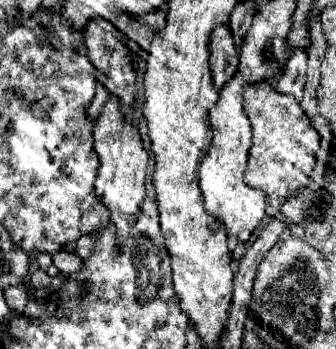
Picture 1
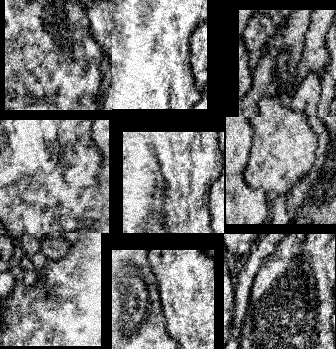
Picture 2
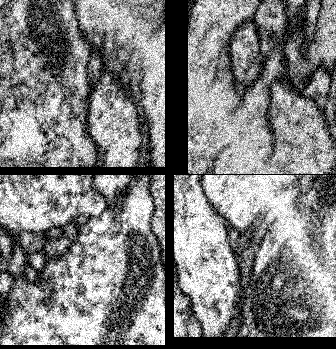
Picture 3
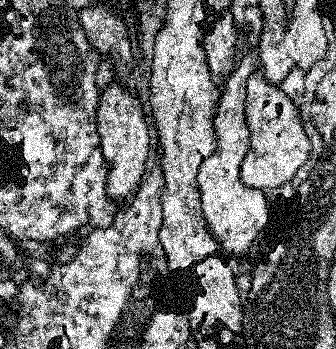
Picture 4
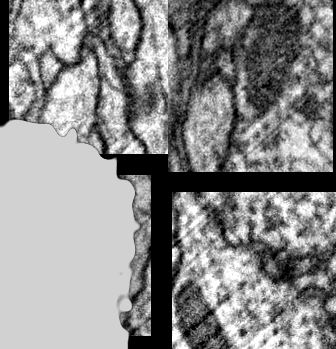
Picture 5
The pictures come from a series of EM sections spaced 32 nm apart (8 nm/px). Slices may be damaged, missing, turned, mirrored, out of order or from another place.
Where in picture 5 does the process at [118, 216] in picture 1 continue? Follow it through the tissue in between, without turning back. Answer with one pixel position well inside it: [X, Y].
[210, 114]

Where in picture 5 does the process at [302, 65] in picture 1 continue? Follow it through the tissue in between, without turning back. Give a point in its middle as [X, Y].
[51, 67]

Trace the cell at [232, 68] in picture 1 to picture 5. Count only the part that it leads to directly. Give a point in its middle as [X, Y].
[126, 22]

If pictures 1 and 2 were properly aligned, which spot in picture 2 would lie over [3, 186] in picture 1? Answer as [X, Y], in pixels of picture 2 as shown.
[0, 180]

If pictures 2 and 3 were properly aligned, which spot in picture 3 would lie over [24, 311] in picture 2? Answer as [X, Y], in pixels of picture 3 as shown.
[27, 313]

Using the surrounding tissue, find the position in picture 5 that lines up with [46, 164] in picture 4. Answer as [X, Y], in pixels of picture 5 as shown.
[285, 161]

